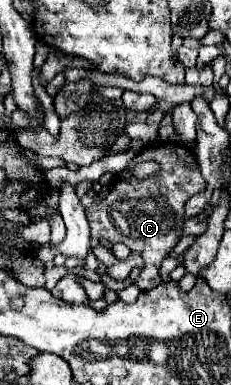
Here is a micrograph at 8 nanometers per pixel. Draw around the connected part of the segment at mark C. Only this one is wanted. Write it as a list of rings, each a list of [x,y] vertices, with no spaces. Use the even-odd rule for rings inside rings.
[[[163,141],[161,145],[153,147],[153,149],[147,149],[145,153],[141,155],[147,155],[147,161],[155,161],[159,163],[159,173],[153,175],[153,177],[147,177],[147,179],[135,179],[135,177],[115,177],[113,183],[111,183],[111,189],[109,189],[109,197],[105,201],[101,201],[99,205],[91,205],[87,207],[87,221],[91,225],[91,235],[93,237],[105,237],[109,239],[111,243],[125,243],[129,249],[137,251],[139,255],[143,255],[143,261],[145,261],[145,267],[143,267],[143,273],[139,275],[134,284],[139,285],[141,290],[150,290],[153,287],[157,287],[161,283],[161,277],[159,277],[159,267],[161,267],[161,261],[167,257],[167,253],[175,247],[175,243],[179,241],[181,237],[181,231],[183,231],[183,213],[185,213],[185,201],[201,191],[205,191],[205,179],[201,177],[201,171],[199,171],[199,165],[195,161],[195,153],[191,149],[187,149],[185,145],[181,143],[175,143],[175,141]]]

